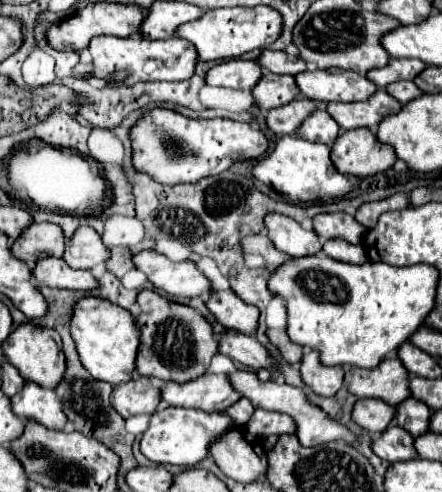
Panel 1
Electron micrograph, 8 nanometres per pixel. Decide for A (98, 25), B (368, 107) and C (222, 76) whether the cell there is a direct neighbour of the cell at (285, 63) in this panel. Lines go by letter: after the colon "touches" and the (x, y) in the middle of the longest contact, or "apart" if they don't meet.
A: apart
B: apart
C: touches (259, 65)

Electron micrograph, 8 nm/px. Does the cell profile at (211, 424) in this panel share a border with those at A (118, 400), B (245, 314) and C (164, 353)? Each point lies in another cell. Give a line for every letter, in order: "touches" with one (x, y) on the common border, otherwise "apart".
A: touches (157, 407)
B: apart
C: apart

